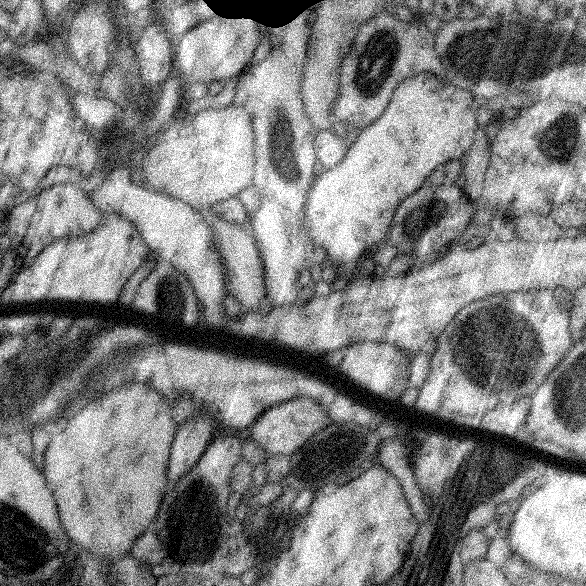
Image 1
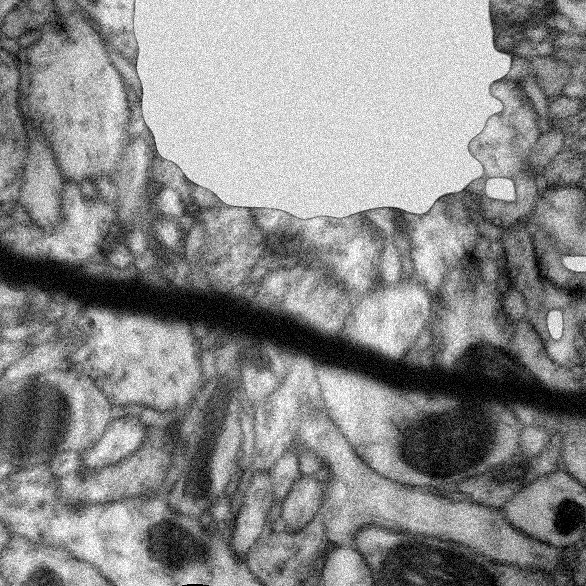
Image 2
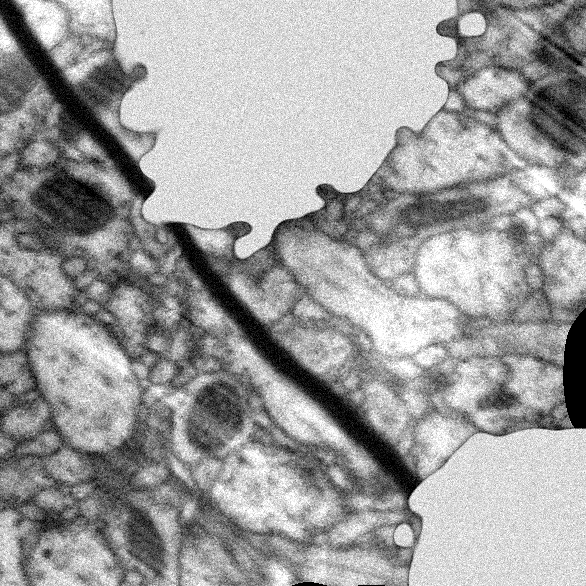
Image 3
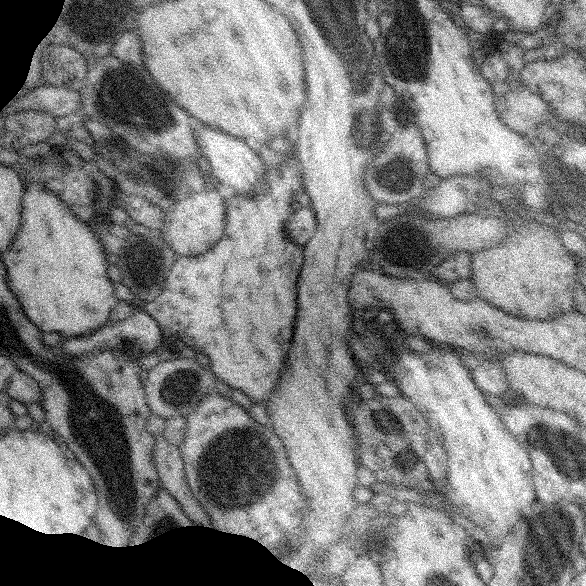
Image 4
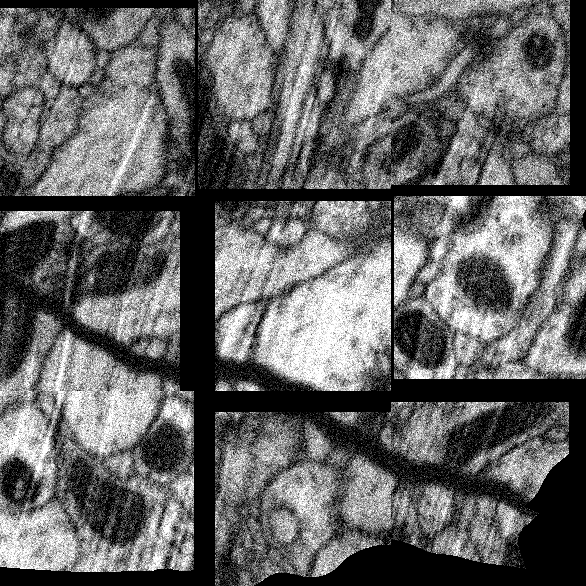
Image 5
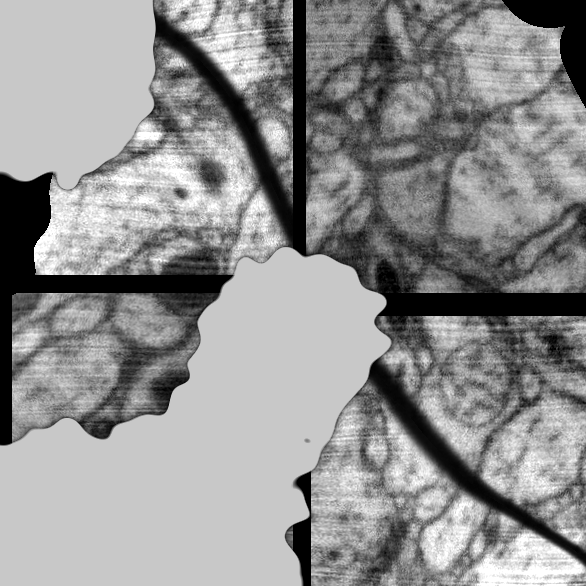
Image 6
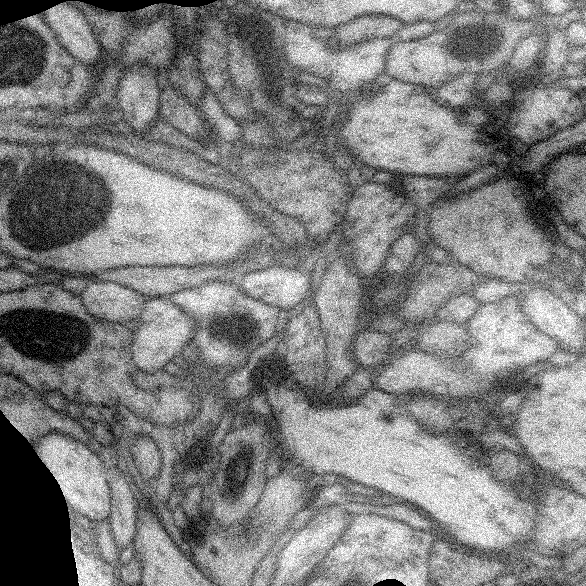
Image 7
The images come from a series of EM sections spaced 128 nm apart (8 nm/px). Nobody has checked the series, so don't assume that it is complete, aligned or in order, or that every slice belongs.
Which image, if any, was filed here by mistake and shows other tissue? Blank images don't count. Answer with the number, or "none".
none

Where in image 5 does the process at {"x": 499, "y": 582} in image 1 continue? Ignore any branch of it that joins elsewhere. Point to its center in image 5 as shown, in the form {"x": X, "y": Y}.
{"x": 436, "y": 511}

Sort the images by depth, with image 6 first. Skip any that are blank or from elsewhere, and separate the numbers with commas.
6, 7, 2, 3, 5, 4, 1

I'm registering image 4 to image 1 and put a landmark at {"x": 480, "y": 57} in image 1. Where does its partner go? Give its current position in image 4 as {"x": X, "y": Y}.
{"x": 543, "y": 550}

